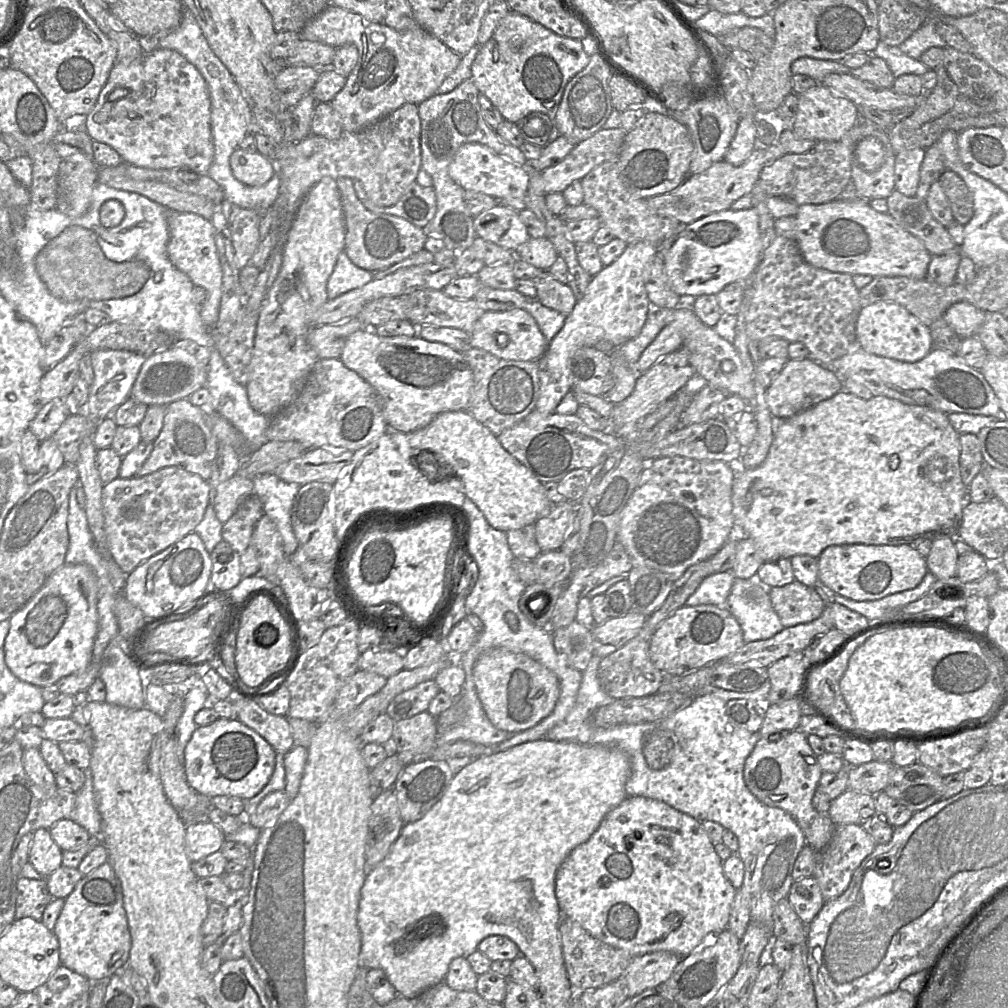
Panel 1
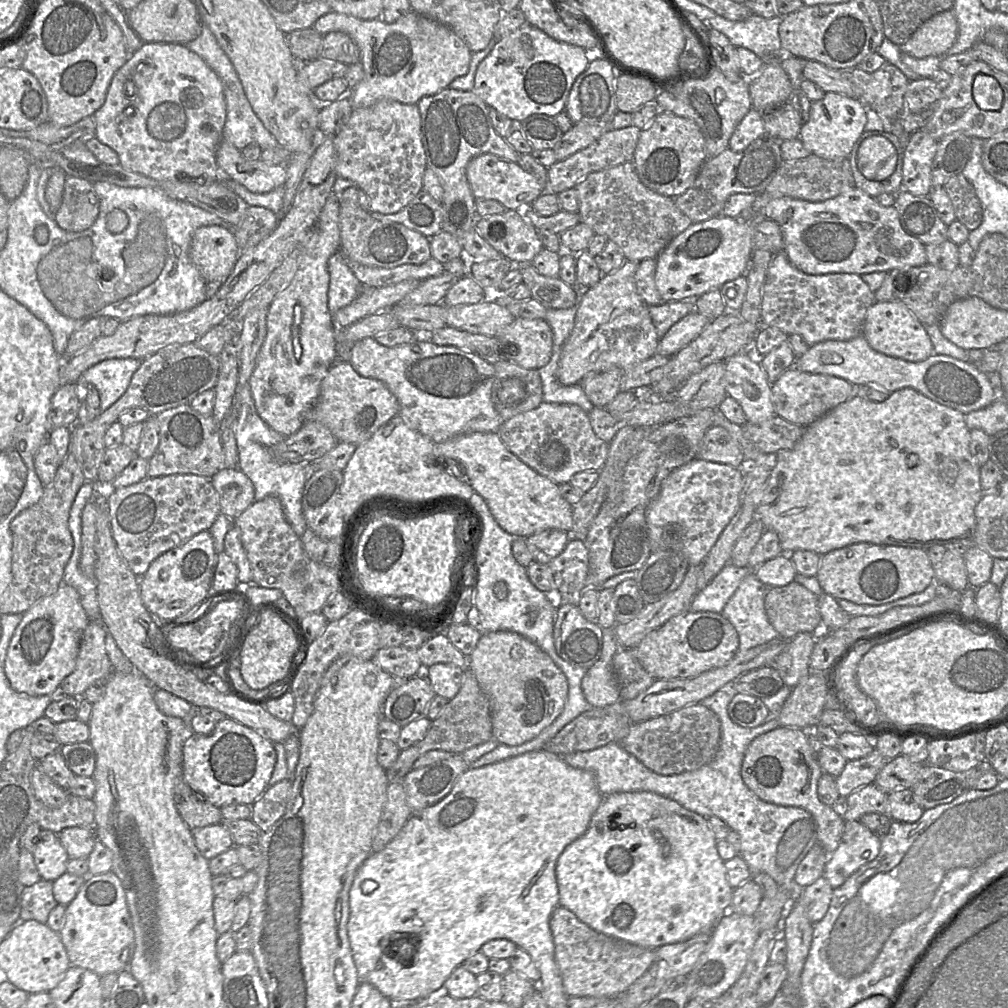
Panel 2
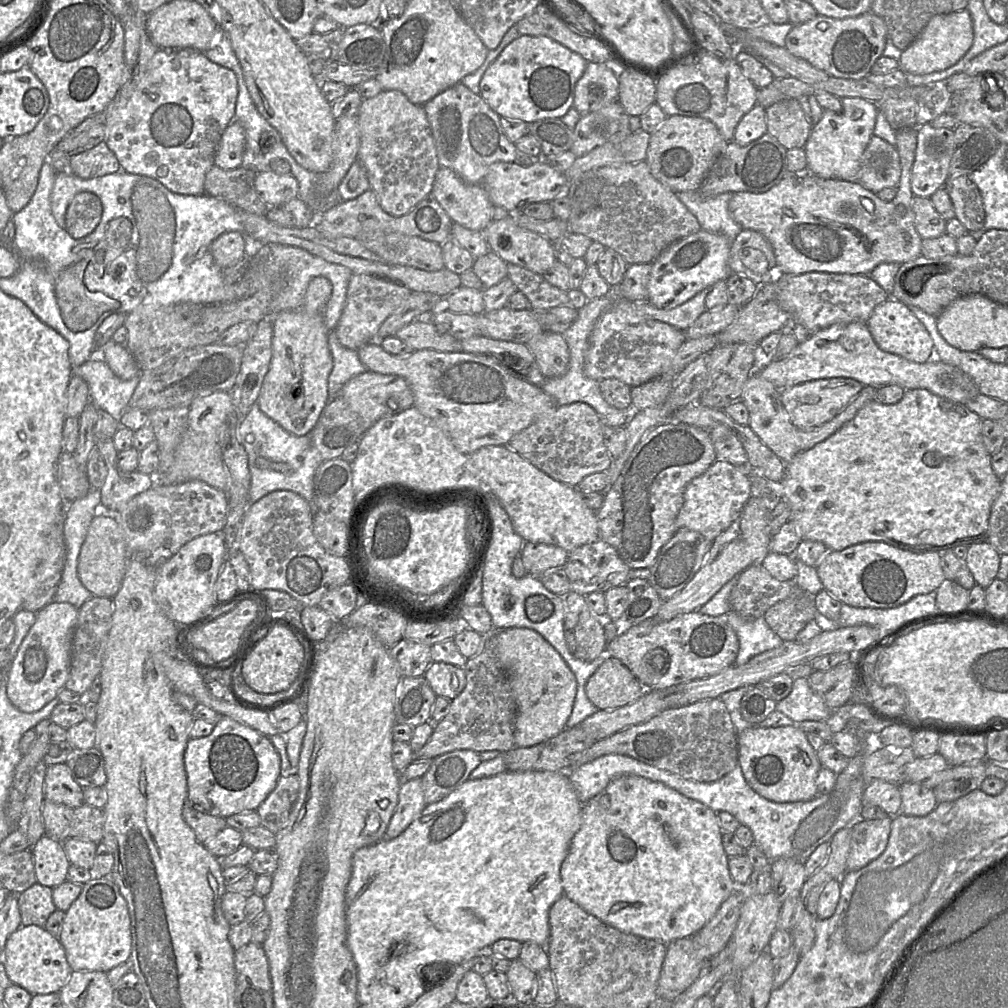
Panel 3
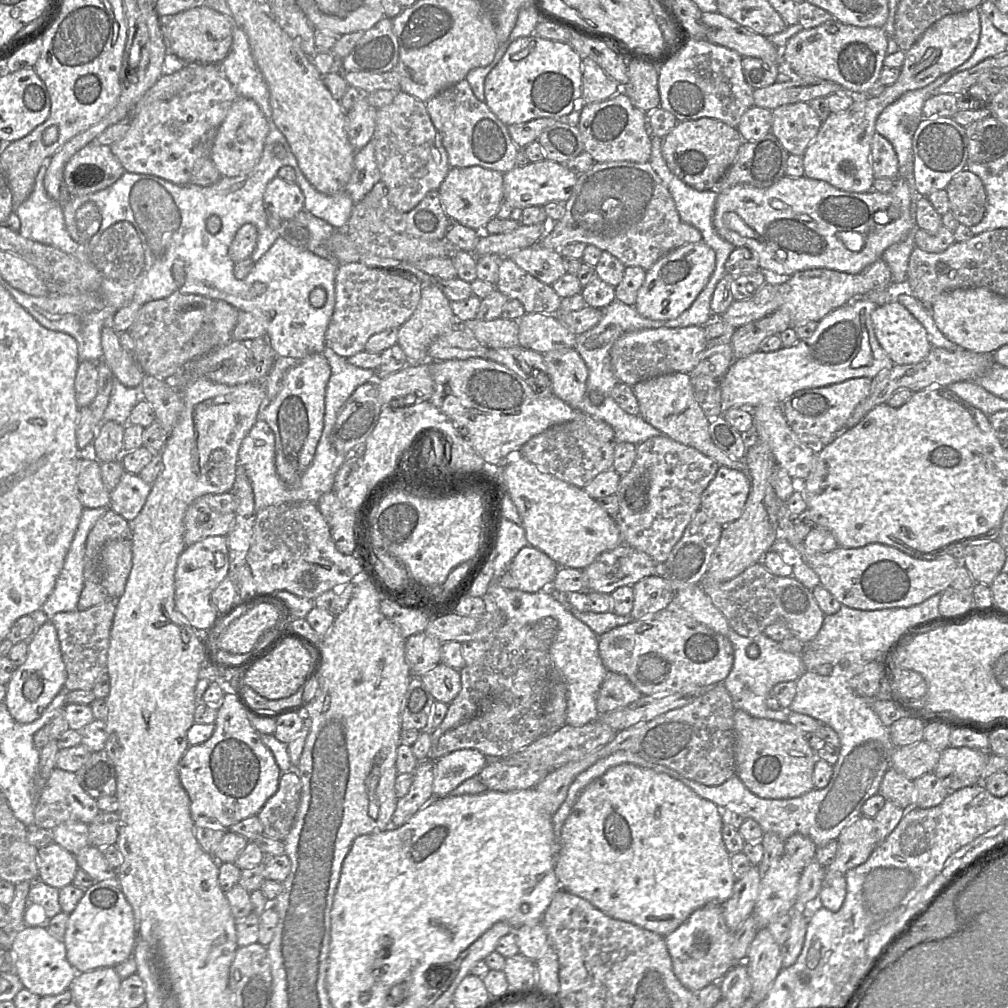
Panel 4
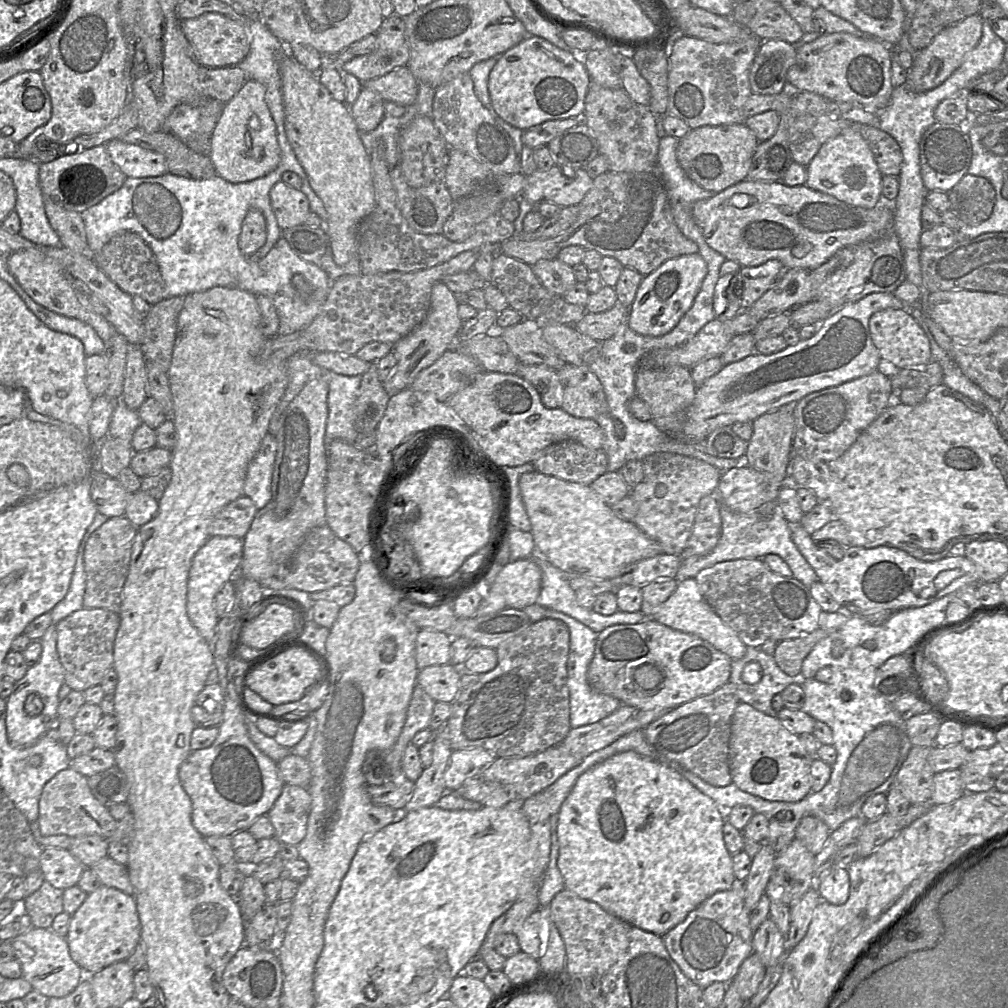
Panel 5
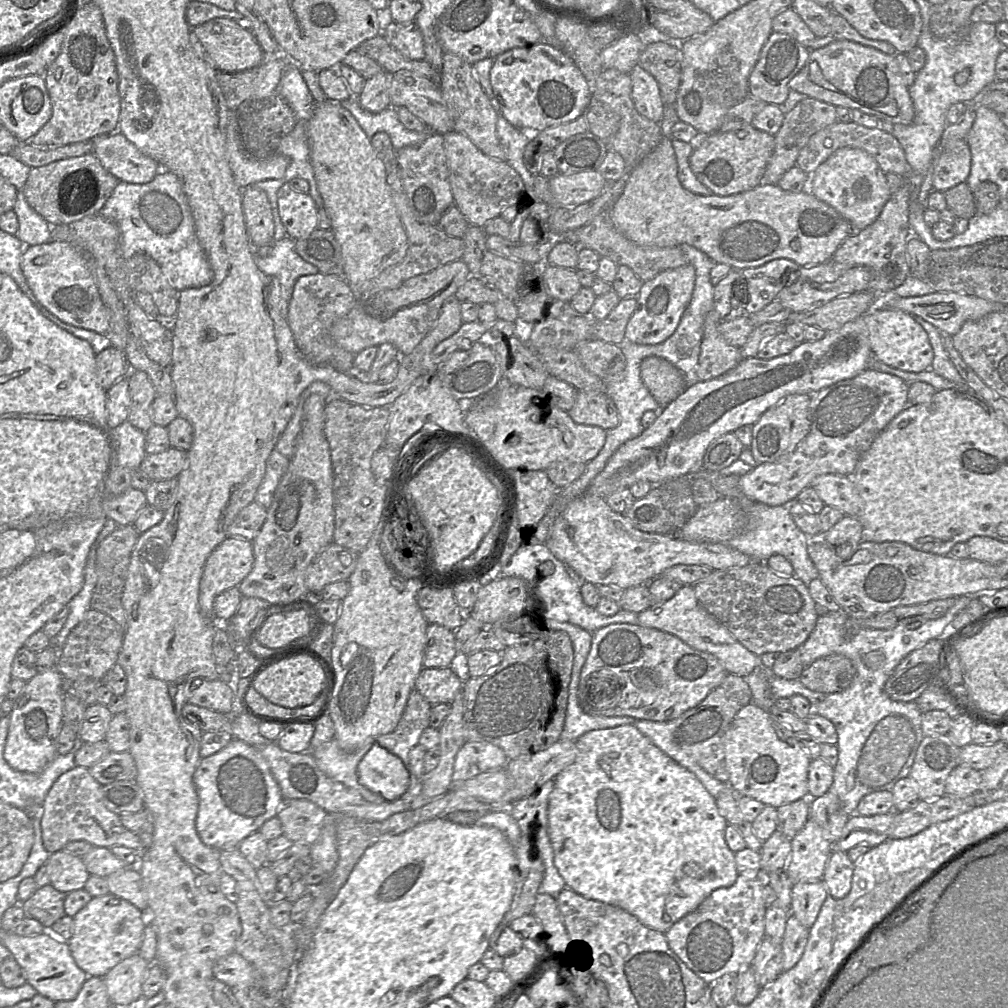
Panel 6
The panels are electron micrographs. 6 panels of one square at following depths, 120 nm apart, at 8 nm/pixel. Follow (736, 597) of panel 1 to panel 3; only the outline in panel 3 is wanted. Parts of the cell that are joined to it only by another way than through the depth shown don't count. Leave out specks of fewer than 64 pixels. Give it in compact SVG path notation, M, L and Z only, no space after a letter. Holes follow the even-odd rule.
M733 610L719 616L737 635L739 650L735 665L746 664L755 655L780 646L783 640L767 625L764 616L746 619Z

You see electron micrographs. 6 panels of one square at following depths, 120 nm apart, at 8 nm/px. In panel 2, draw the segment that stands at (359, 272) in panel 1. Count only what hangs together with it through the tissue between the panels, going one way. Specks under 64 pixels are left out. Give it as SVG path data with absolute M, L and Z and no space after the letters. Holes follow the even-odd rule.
M343 254L332 255L327 267L330 274L328 308L333 317L337 310L349 305L363 292L363 285L346 264Z

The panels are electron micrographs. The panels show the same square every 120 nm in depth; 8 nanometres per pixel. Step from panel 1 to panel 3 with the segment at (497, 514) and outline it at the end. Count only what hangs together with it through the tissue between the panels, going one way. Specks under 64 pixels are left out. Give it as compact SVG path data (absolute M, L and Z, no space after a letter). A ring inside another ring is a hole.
M490 445L490 446L484 446L475 452L469 454L470 462L477 468L477 476L480 481L484 483L486 486L486 491L481 492L491 492L494 494L499 502L501 503L502 507L507 512L514 530L526 541L526 542L535 542L535 543L545 543L550 544L554 546L561 547L565 549L568 553L573 551L574 549L588 544L595 542L599 539L599 530L598 530L598 522L596 517L596 512L591 510L581 499L577 492L577 487L571 487L569 485L566 485L564 483L561 483L550 476L548 476L546 473L535 467L533 464L531 464L528 460L523 458L520 454L513 451L508 447L508 445Z

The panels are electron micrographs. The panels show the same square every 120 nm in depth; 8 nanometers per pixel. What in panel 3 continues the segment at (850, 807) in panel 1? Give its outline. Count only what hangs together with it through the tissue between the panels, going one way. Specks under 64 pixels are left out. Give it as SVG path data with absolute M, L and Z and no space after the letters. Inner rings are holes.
M873 780L867 783L862 796L863 805L881 807L888 815L894 816L901 810L900 786L884 780Z

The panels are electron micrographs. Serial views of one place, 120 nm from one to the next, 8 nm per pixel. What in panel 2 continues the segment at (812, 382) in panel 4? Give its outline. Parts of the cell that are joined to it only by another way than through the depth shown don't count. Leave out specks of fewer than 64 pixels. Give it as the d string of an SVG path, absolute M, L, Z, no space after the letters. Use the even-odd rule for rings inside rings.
M863 335L847 341L826 340L816 343L810 346L806 353L797 357L794 366L803 372L837 376L854 386L876 386L887 393L912 388L963 414L985 408L999 397L992 377L970 361L936 353L923 361L906 361L876 351Z

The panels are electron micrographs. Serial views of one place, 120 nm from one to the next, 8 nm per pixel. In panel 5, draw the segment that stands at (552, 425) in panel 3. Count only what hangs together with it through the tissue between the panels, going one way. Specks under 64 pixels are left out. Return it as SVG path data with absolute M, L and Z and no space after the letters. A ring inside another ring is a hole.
M565 440L540 451L532 465L542 474L590 485L607 471L607 462L602 449L591 450L576 441Z

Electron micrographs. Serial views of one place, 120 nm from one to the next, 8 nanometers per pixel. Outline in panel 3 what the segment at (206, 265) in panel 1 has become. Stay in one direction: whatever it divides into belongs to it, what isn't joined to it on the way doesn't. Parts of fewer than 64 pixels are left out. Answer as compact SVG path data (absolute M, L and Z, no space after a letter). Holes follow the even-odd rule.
M229 231L222 233L210 245L214 262L222 270L245 257L245 240L242 233Z

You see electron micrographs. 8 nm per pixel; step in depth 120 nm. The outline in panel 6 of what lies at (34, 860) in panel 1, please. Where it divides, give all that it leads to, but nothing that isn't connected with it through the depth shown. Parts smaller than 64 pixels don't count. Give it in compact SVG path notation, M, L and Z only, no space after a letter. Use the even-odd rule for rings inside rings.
M65 849L50 854L46 867L50 884L65 894L83 889L90 876L82 857L74 856Z

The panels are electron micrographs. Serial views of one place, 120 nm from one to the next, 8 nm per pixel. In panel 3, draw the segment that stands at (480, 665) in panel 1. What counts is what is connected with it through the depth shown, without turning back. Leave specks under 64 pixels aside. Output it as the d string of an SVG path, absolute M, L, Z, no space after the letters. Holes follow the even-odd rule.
M506 628L492 634L492 650L506 672L517 706L514 727L516 747L532 747L557 736L566 728L577 692L577 681L554 647L527 628Z

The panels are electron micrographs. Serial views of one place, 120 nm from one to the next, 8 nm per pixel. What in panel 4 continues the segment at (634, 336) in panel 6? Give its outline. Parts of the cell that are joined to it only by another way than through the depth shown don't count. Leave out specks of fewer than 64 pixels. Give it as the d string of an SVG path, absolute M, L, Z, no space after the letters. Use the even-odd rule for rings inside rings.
M704 241L688 243L661 257L648 271L634 304L637 312L651 320L672 320L687 310L711 277L716 263L715 251Z

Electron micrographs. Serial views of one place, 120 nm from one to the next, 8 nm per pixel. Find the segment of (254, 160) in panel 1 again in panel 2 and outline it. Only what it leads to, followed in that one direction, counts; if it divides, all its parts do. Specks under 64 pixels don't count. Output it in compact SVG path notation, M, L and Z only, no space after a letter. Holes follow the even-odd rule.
M221 140L217 148L216 165L219 171L253 193L266 193L284 186L287 176L283 165L269 164L262 159L249 161L237 147L226 140Z

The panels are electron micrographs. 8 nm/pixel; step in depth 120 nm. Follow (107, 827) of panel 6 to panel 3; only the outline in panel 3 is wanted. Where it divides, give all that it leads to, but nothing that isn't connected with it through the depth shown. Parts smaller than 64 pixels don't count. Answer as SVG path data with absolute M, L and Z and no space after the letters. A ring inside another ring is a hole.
M65 763L47 765L44 783L45 800L73 809L85 804L83 788L74 780Z

